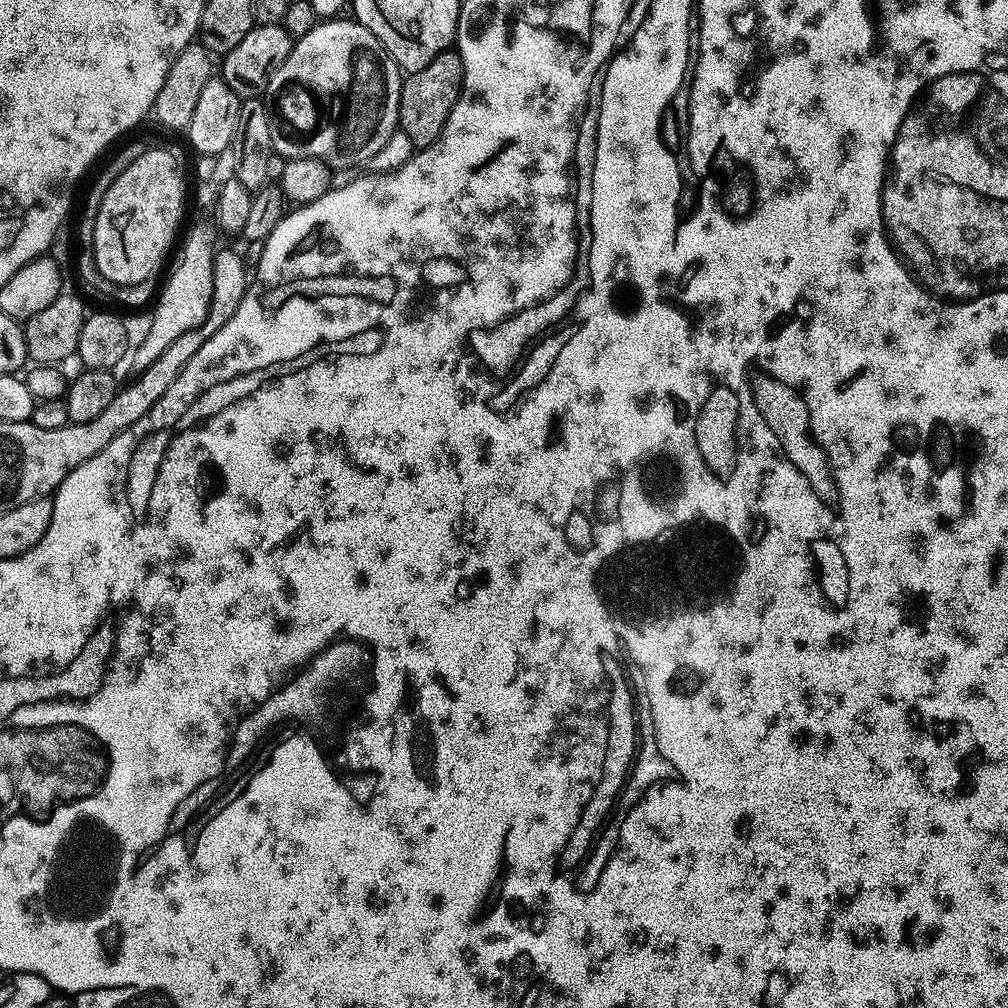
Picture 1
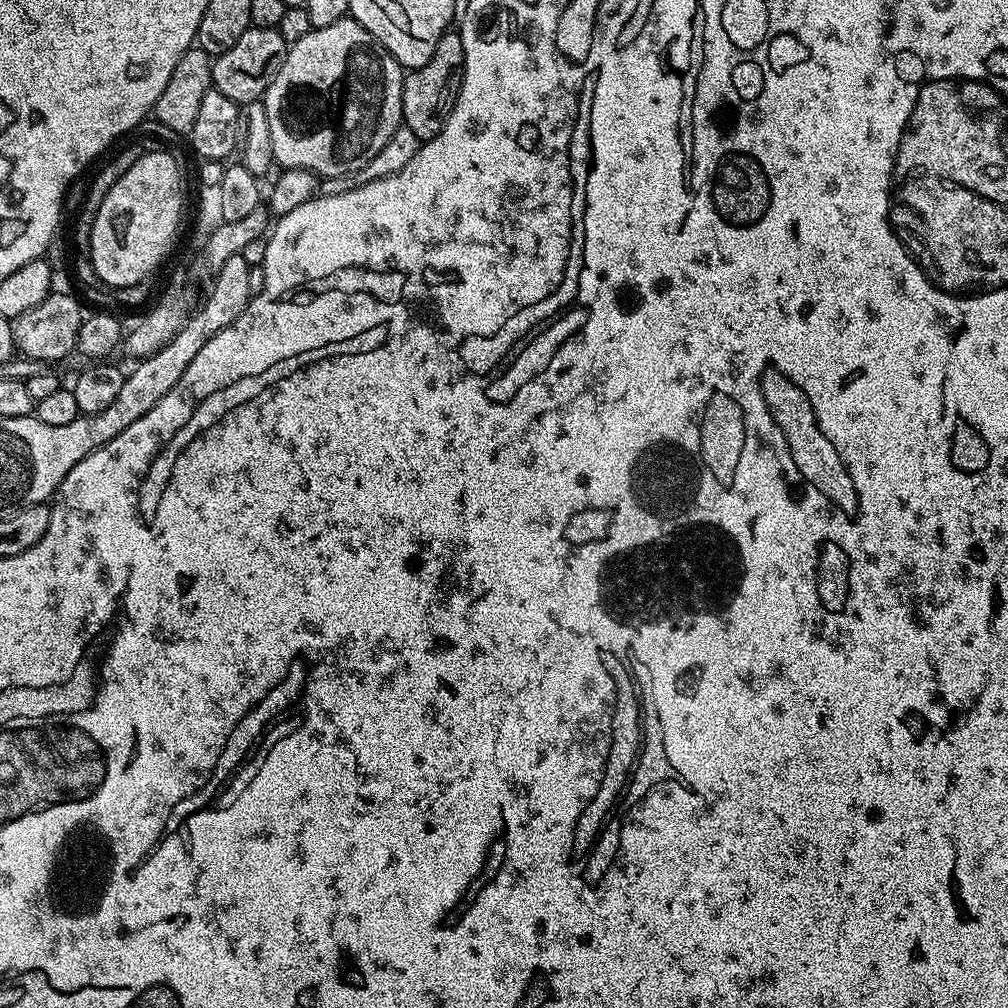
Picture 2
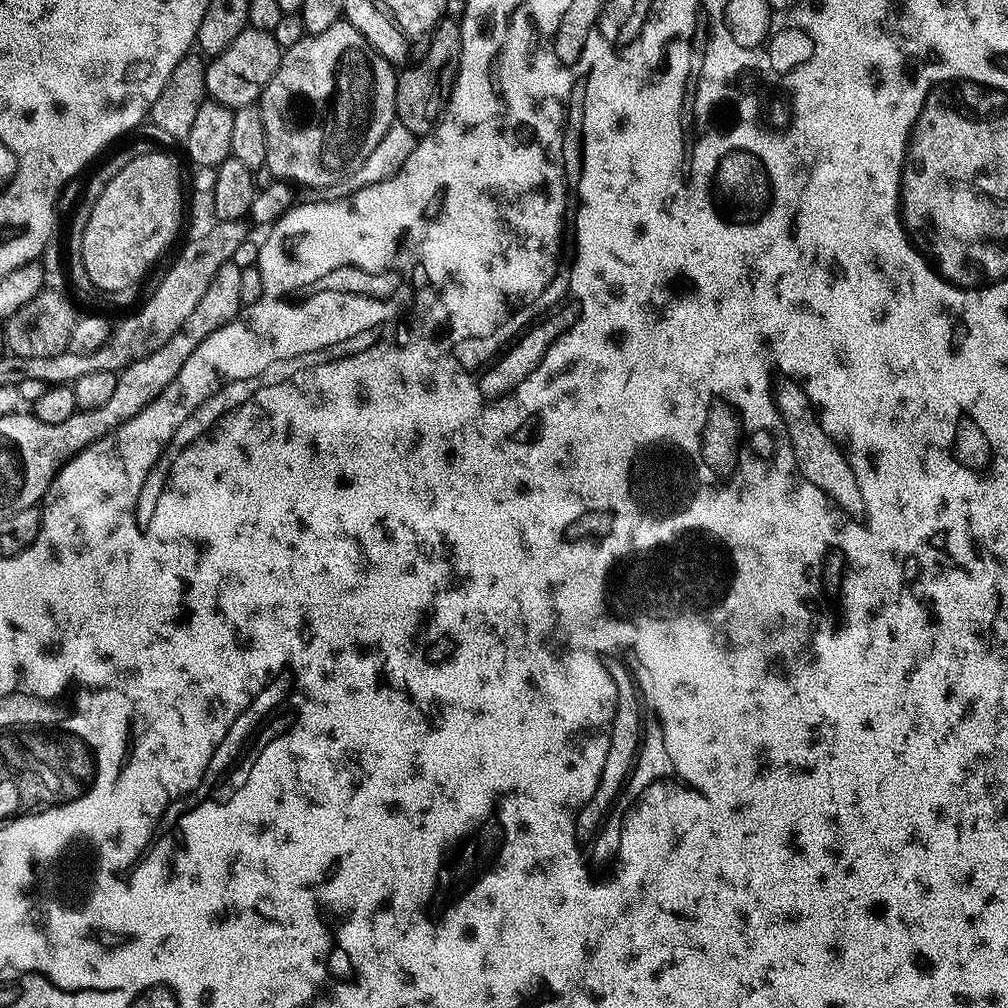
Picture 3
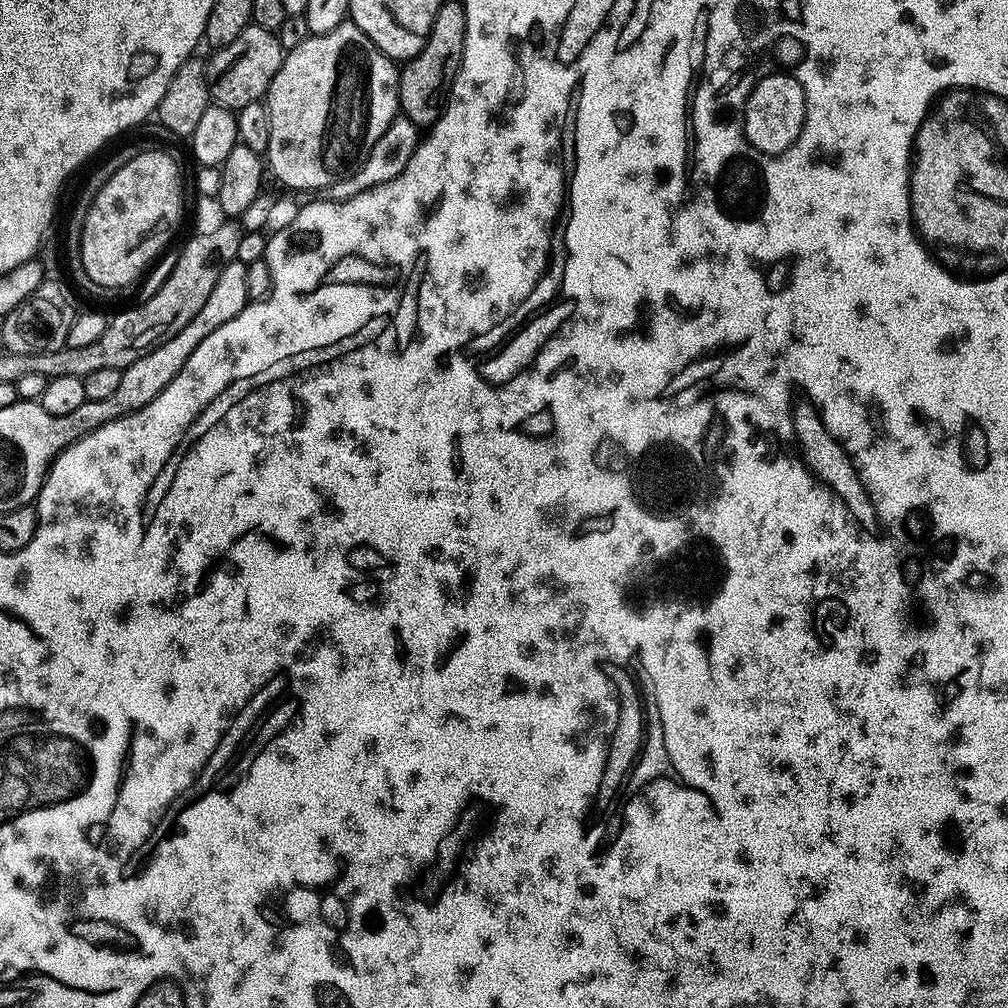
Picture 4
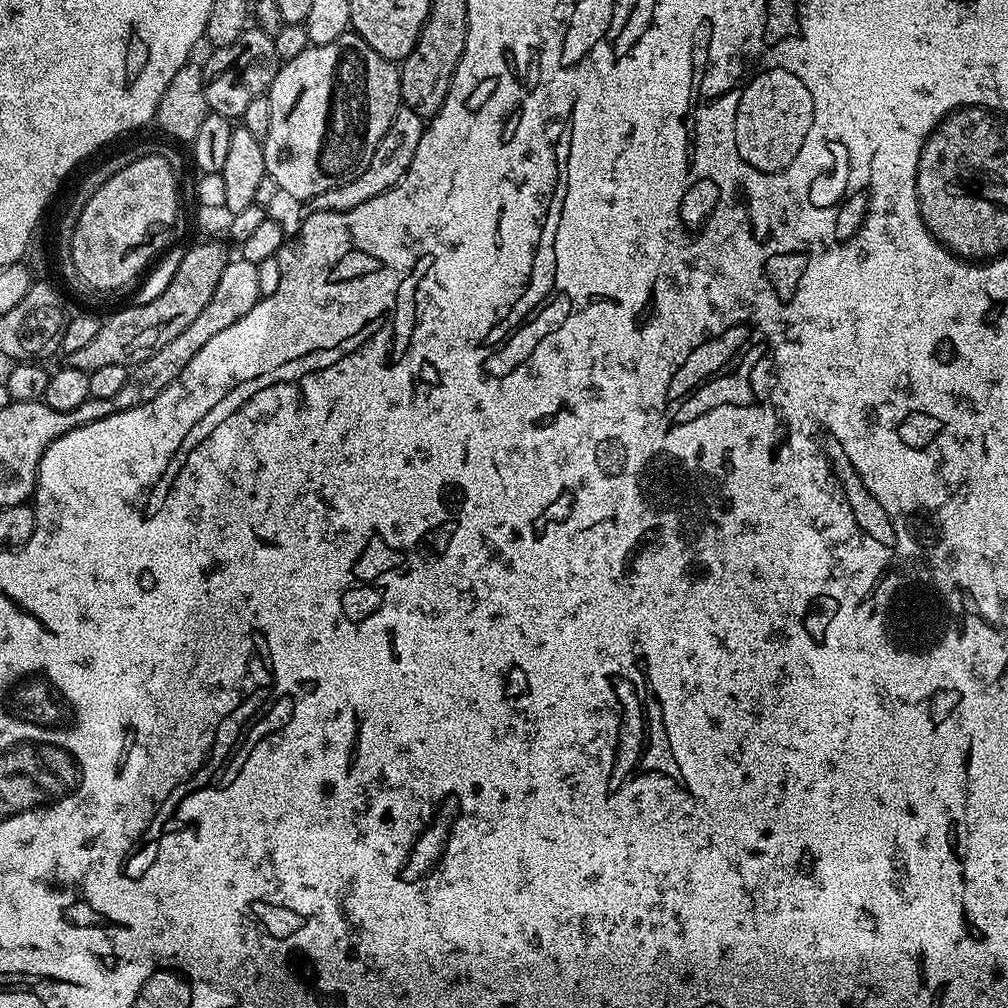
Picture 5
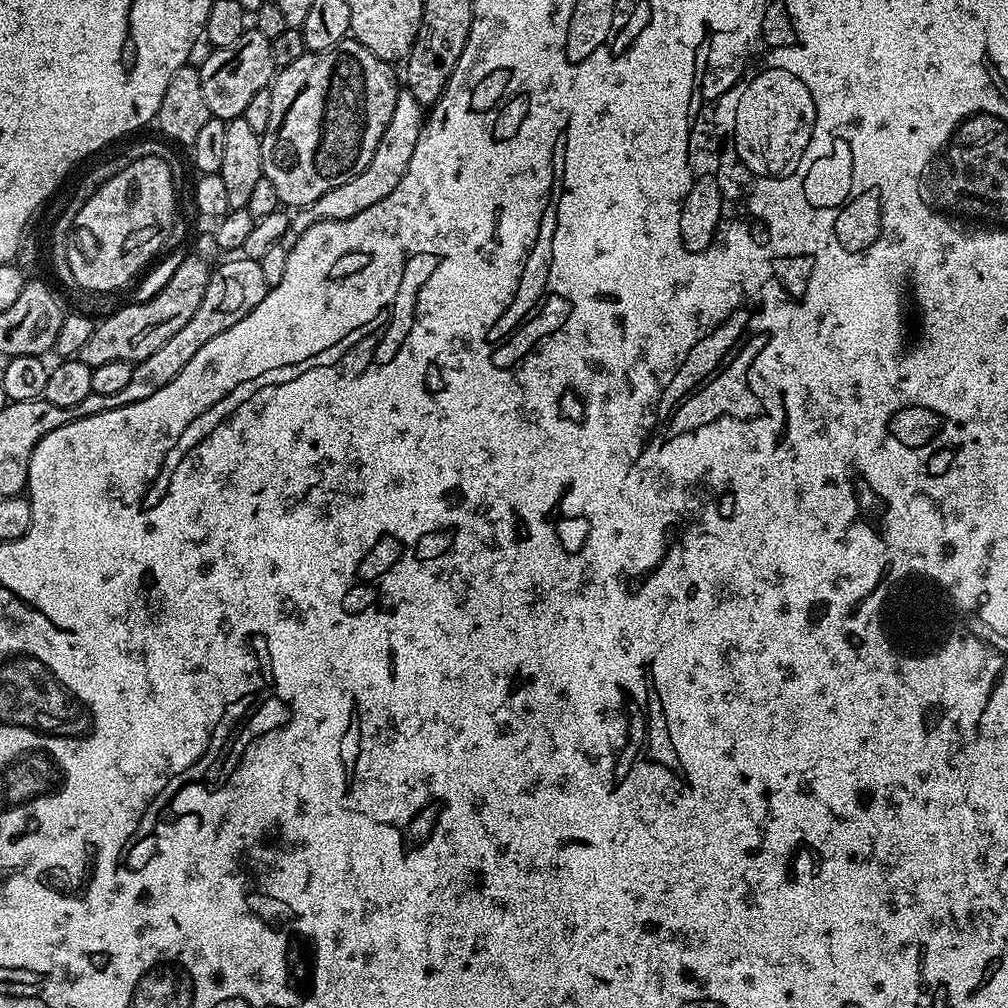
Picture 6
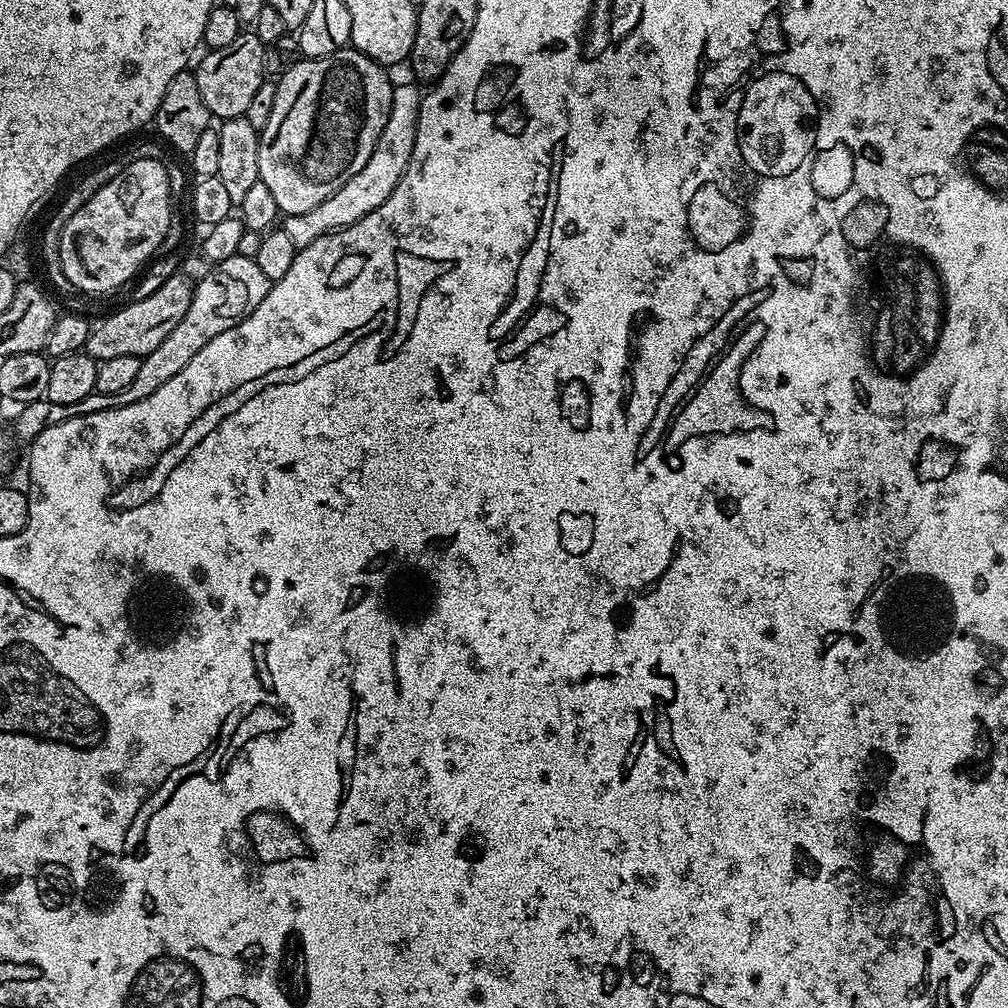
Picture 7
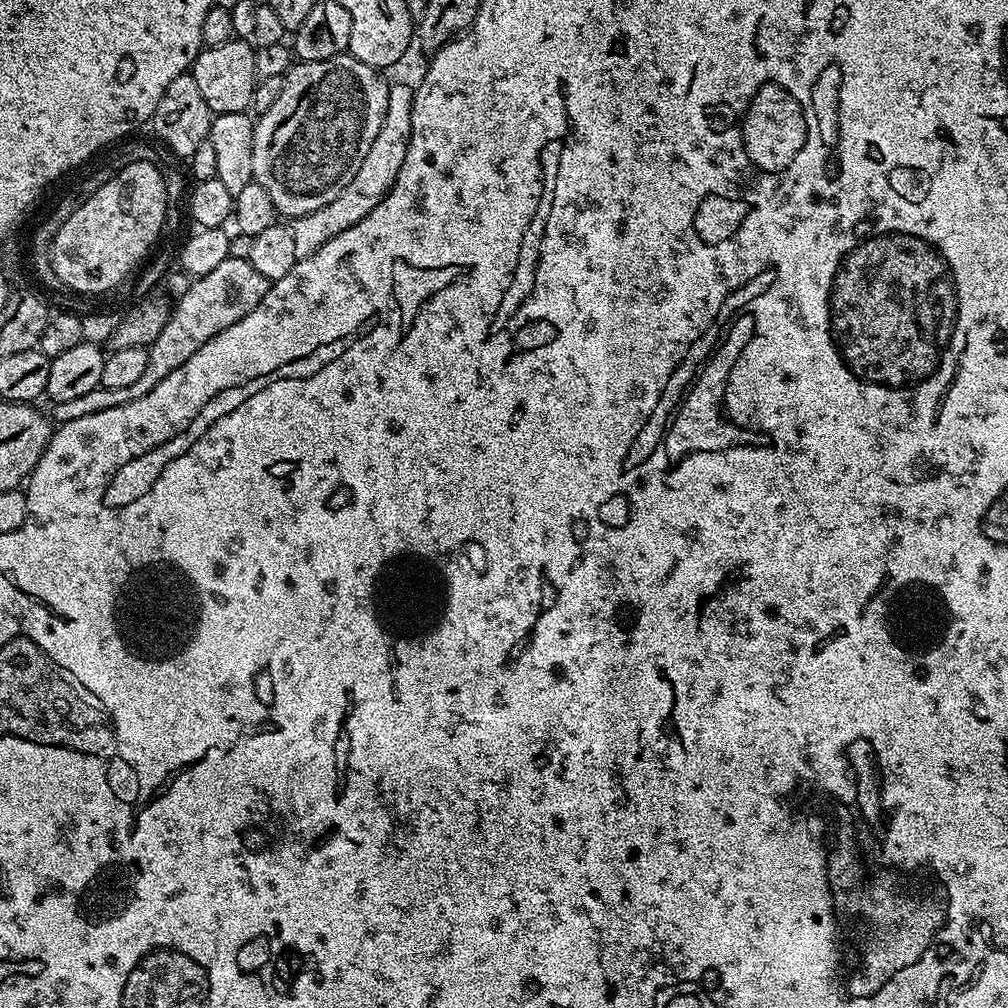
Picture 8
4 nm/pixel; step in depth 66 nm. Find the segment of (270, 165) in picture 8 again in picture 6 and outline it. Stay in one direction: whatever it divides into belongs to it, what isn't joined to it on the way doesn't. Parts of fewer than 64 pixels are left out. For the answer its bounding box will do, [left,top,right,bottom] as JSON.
[260,38,398,210]

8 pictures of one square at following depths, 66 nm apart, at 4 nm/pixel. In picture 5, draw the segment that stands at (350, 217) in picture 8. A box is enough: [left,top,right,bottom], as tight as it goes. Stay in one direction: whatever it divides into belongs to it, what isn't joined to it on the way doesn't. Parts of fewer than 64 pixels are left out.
[306,106,426,212]

